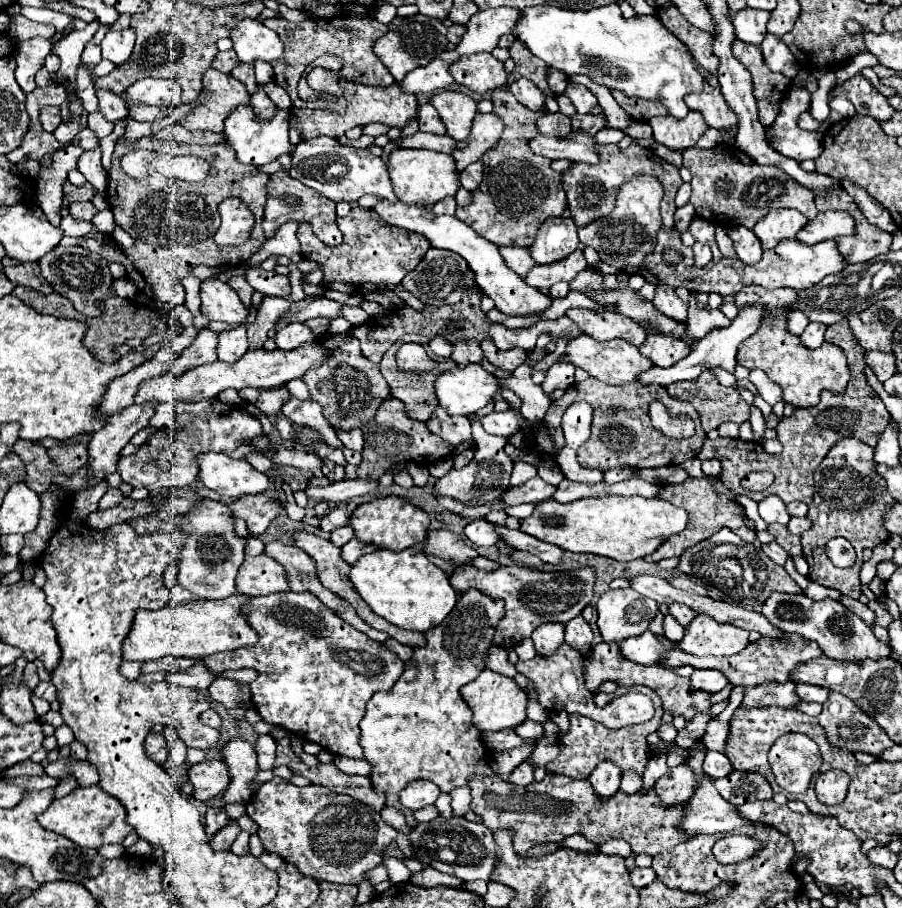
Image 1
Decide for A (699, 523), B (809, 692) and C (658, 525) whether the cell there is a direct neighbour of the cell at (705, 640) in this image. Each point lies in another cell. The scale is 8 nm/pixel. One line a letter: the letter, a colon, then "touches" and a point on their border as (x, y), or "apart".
A: apart
B: apart
C: apart

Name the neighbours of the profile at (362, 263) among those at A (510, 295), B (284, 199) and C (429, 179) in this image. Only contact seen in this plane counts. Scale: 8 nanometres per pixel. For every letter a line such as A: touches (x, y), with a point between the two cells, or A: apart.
A: touches (401, 227)
B: touches (318, 236)
C: apart

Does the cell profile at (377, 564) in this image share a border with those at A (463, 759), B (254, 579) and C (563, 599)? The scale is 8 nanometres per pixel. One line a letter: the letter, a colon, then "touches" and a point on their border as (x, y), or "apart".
A: touches (445, 617)
B: apart
C: touches (452, 586)

